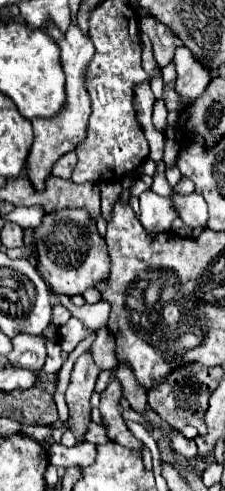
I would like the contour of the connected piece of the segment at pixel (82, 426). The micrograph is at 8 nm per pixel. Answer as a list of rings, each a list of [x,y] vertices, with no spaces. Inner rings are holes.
[[[82,353],[70,375],[70,385],[66,389],[66,405],[70,413],[68,427],[74,433],[76,443],[84,443],[84,435],[90,425],[90,395],[94,391],[98,373],[100,369],[94,365],[90,353]]]

